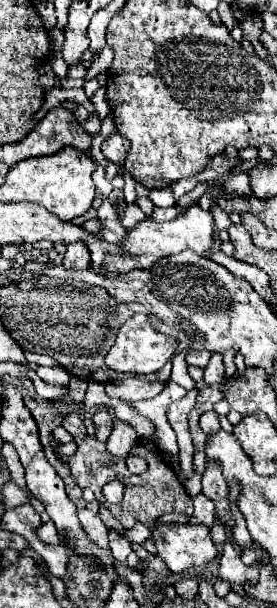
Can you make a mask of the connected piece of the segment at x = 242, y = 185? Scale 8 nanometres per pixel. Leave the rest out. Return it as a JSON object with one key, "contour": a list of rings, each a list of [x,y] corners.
{"contour":[[[246,172],[238,174],[238,176],[232,176],[226,184],[224,184],[224,192],[228,190],[234,190],[234,192],[240,192],[240,194],[250,194],[250,182],[246,180]]]}

